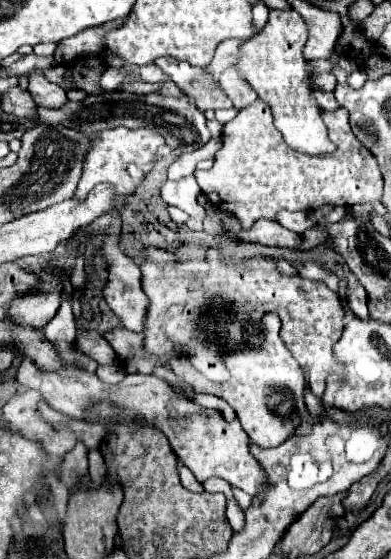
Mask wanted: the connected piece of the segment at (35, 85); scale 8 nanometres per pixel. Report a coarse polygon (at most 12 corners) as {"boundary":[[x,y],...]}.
{"boundary":[[41,73],[29,77],[27,91],[39,107],[69,103],[59,85]]}

